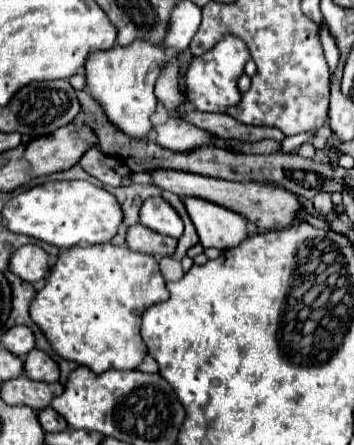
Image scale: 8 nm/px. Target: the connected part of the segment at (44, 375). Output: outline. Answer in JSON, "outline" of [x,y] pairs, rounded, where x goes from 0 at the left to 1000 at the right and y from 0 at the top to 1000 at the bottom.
{"outline":[[[93,784],[76,798],[71,838],[82,852],[99,852],[99,856],[133,856],[133,861],[167,856],[167,820],[127,789],[110,789],[110,784]]]}

